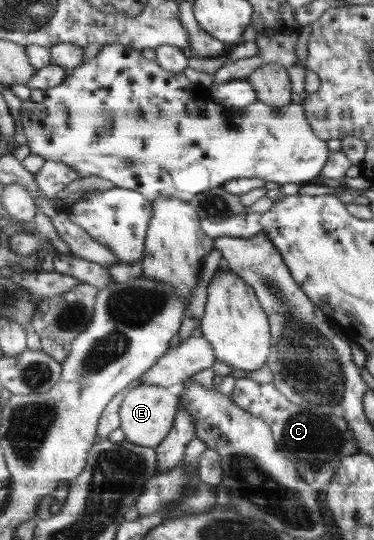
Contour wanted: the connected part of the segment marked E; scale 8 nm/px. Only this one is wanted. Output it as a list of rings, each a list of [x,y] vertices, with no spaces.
[[[140,383],[129,387],[119,409],[119,420],[125,440],[142,447],[158,447],[172,429],[182,392],[182,383],[167,387]]]

